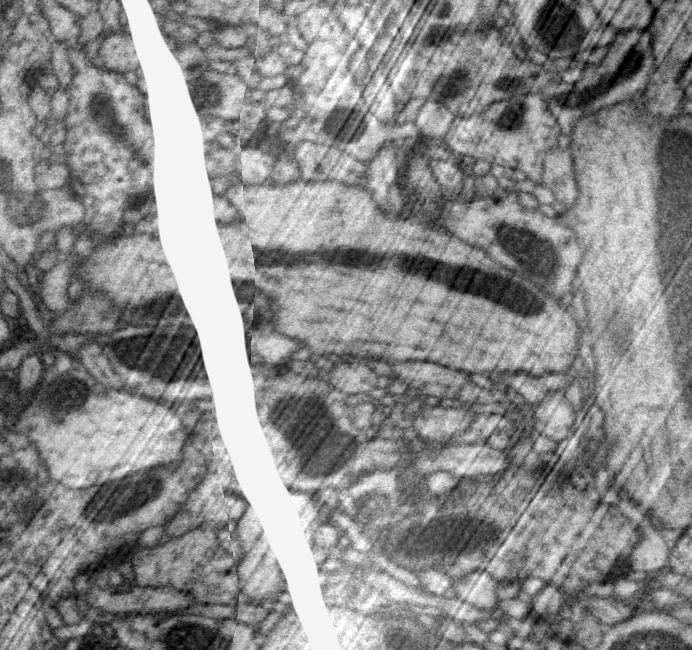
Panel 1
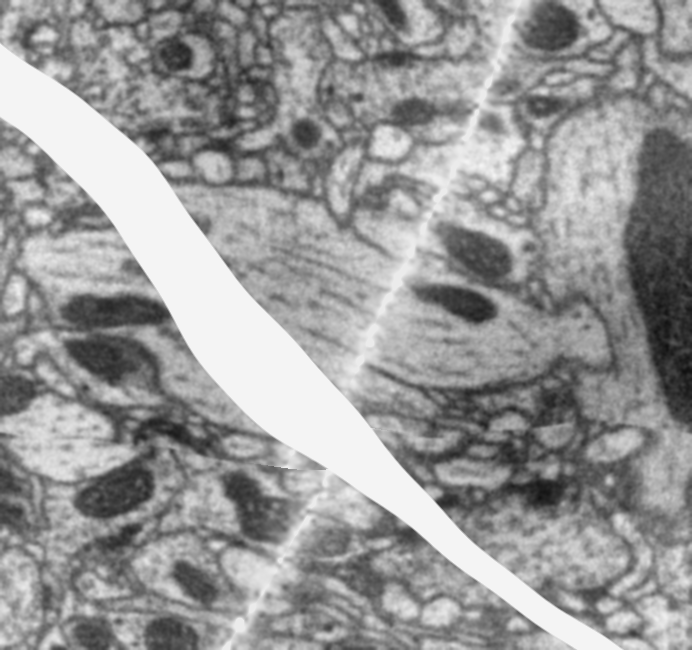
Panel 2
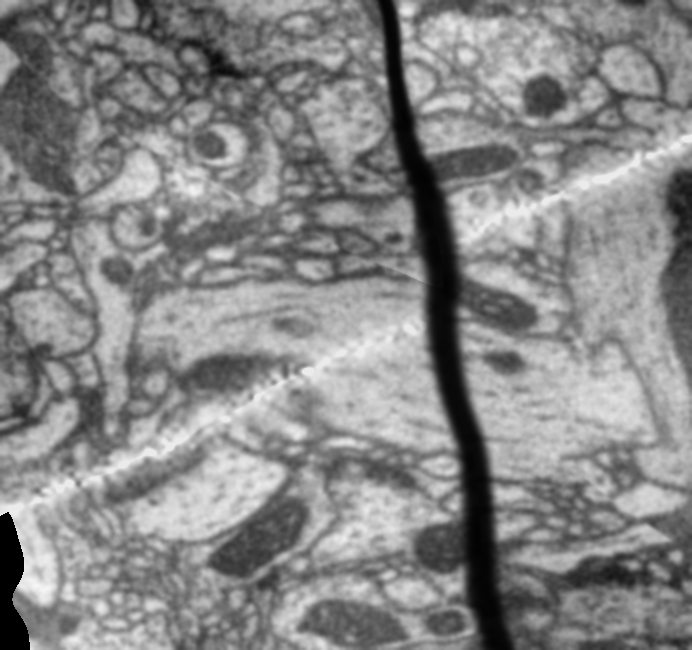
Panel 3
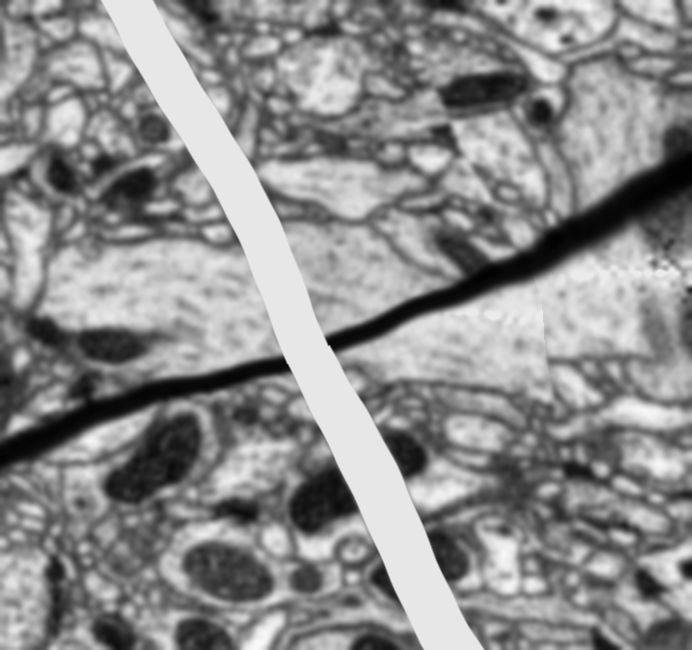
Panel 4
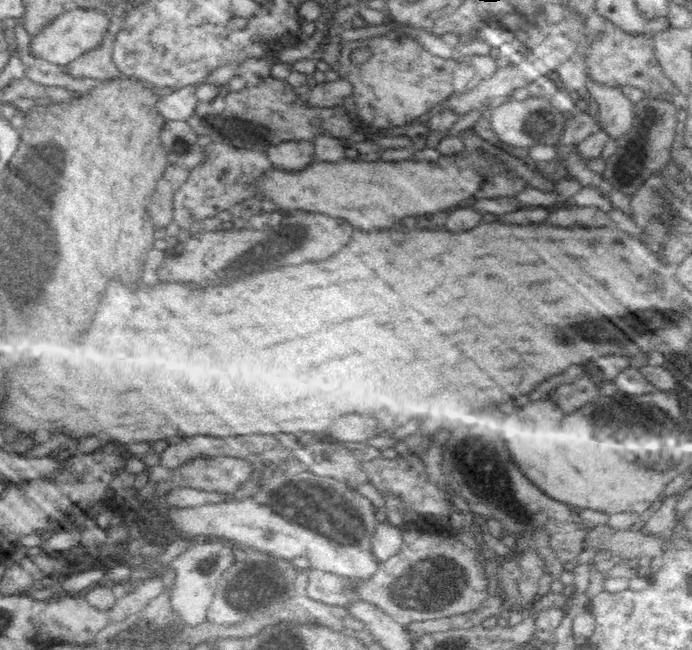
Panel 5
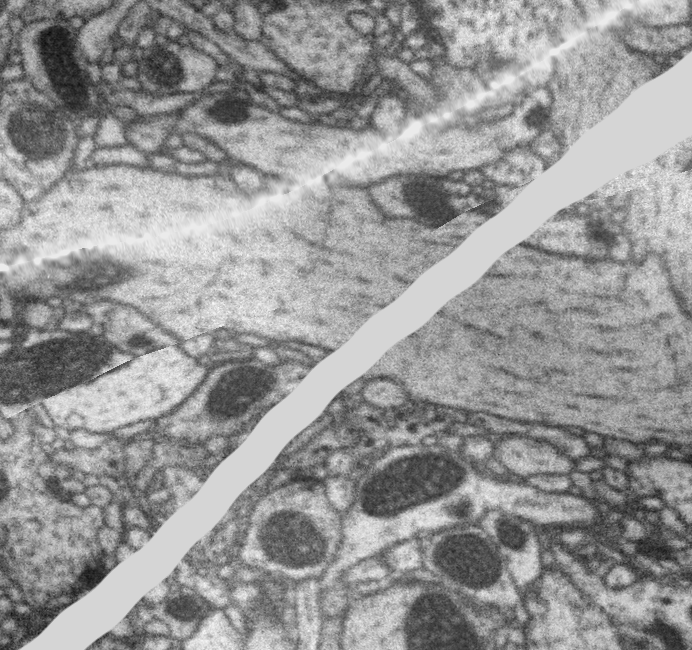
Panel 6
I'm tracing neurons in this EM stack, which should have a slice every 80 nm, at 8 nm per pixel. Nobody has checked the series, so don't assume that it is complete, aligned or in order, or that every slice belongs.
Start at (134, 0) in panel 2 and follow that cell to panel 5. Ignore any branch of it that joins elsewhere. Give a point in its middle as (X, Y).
(615, 59)

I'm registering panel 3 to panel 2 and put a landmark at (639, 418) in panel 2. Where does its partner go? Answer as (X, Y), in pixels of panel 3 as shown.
(689, 480)

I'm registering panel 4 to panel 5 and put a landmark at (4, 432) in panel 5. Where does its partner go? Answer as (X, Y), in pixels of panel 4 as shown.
(679, 374)

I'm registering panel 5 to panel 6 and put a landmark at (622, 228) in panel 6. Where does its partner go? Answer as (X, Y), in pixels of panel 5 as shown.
(153, 242)

